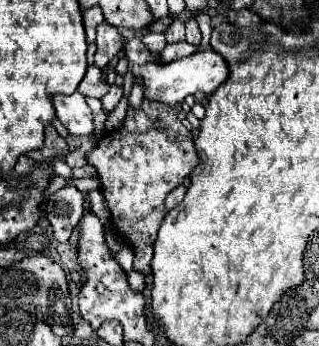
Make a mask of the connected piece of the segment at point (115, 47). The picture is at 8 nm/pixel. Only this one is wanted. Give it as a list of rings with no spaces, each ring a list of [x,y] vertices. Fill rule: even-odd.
[[[101,21],[97,25],[97,53],[95,53],[95,65],[99,69],[105,69],[123,49],[123,37],[119,29],[107,21]]]

